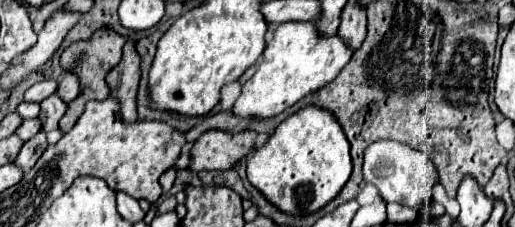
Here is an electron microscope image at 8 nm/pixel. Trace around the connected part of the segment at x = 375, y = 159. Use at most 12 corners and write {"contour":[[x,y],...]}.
{"contour":[[378,140],[364,182],[384,202],[424,208],[438,172],[422,152]]}

